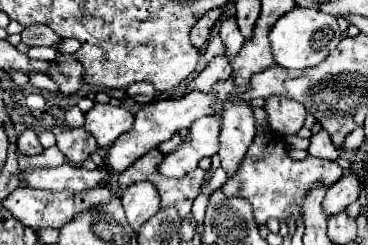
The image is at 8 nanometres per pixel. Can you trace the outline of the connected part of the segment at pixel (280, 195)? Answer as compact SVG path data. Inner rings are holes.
M252 107L254 119L256 119L256 139L248 151L248 155L242 161L242 171L234 175L234 179L228 179L222 185L222 193L226 197L240 197L246 199L252 205L254 221L256 225L264 225L268 219L288 219L292 215L294 219L300 213L302 197L312 187L312 183L320 181L324 185L332 185L342 177L342 167L336 161L320 159L308 155L303 161L292 161L286 153L286 143L282 137L274 135L270 131L268 115L262 107Z

